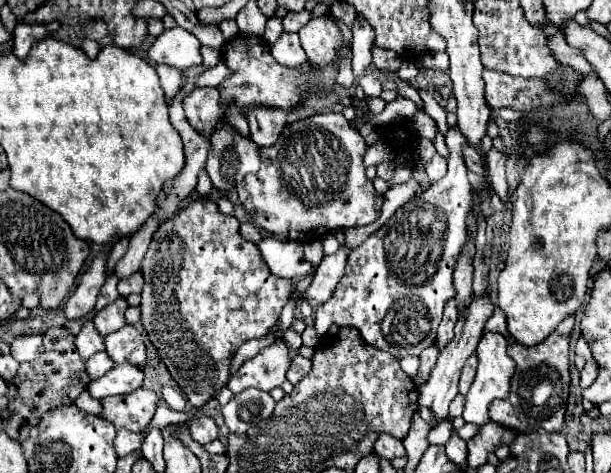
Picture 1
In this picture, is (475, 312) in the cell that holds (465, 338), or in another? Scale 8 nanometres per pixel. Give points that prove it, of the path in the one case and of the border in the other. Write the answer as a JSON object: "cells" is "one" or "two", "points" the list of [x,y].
{"cells":"one","points":[[470,325]]}

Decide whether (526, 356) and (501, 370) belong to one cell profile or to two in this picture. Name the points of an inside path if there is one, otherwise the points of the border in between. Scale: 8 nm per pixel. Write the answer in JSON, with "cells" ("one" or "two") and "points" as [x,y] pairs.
{"cells":"two","points":[[489,422],[488,411],[492,401],[505,399],[509,395],[512,375],[515,371],[515,361],[507,352],[510,341]]}

